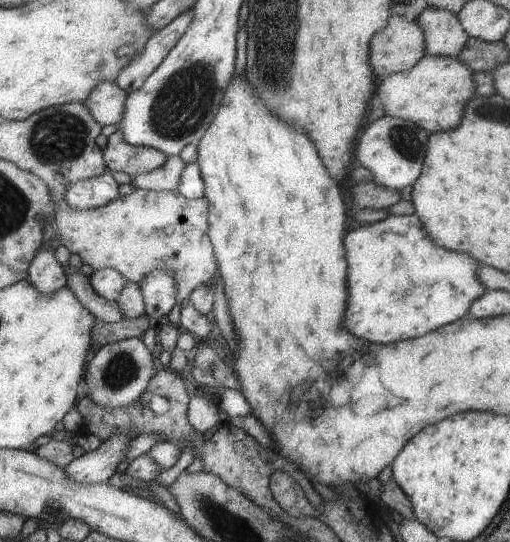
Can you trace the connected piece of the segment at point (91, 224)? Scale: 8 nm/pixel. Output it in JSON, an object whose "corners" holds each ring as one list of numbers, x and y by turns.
{"corners":[[176,188,171,191,151,191,146,189,134,189,134,192,127,194,126,196,118,195,116,199,111,200,108,204,93,209,75,209,67,200,65,200,59,206,59,210,56,211,54,218,56,224,54,225,56,230,56,237,60,237,63,240,63,244,73,253,79,254,82,260,88,266,91,266,93,270,103,269,106,267,118,269,118,272,122,273,129,281,133,283,139,283,150,271,155,269,162,269,167,273,170,273,177,283,177,300,183,301,185,298,189,298,190,294,200,286,201,284,208,285,208,282,214,278,214,272,218,270,214,256,212,256,212,240,208,234,209,230,209,200,206,197,199,199,189,199,183,196,183,194]]}

